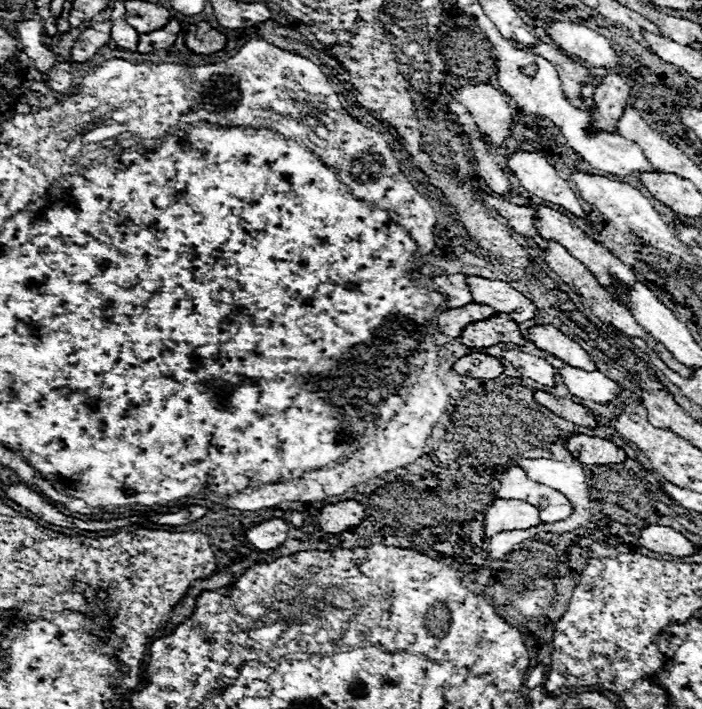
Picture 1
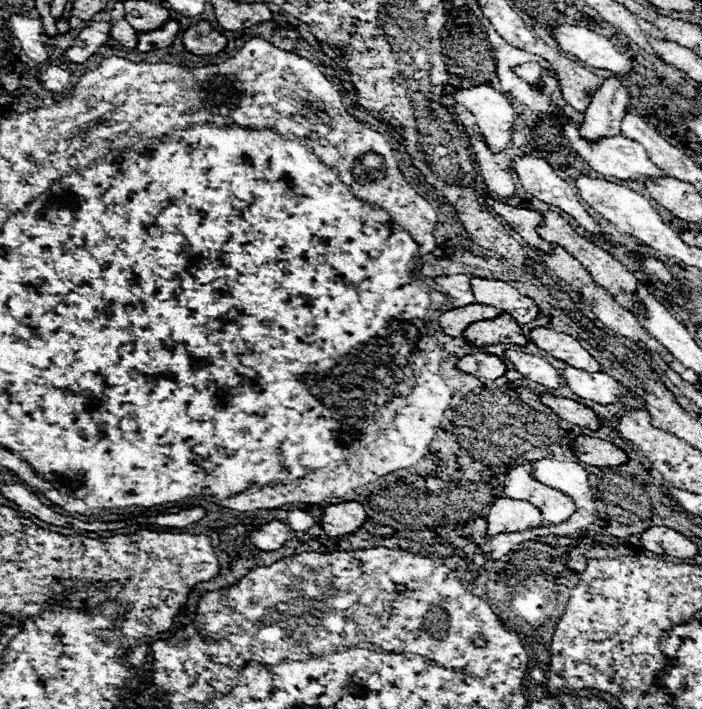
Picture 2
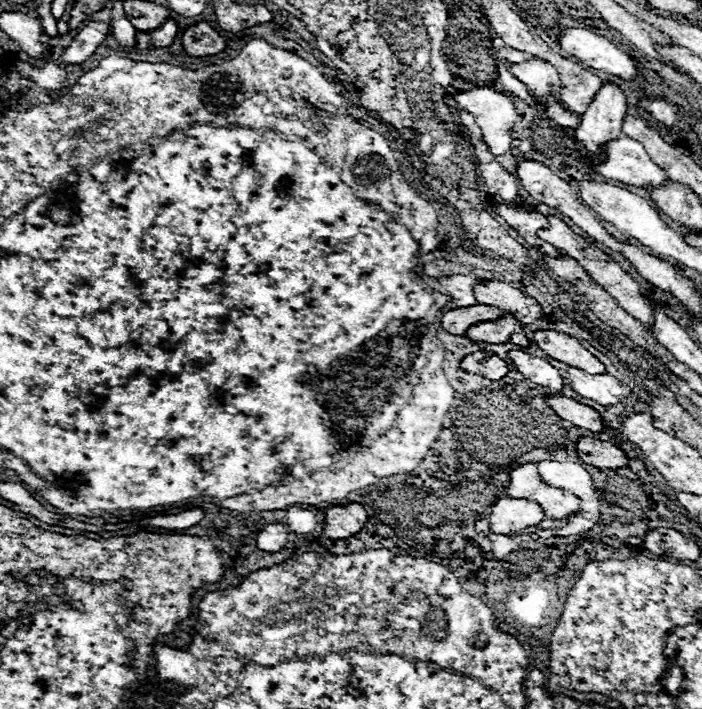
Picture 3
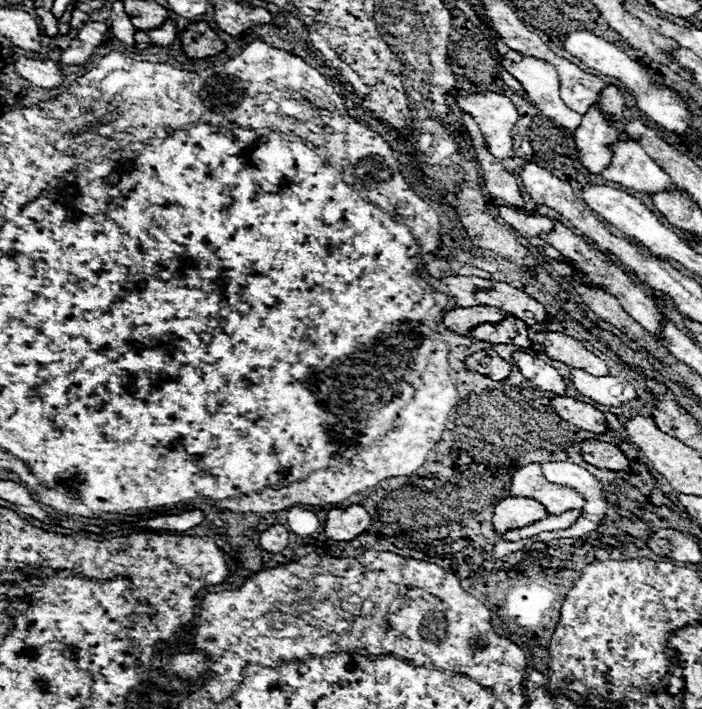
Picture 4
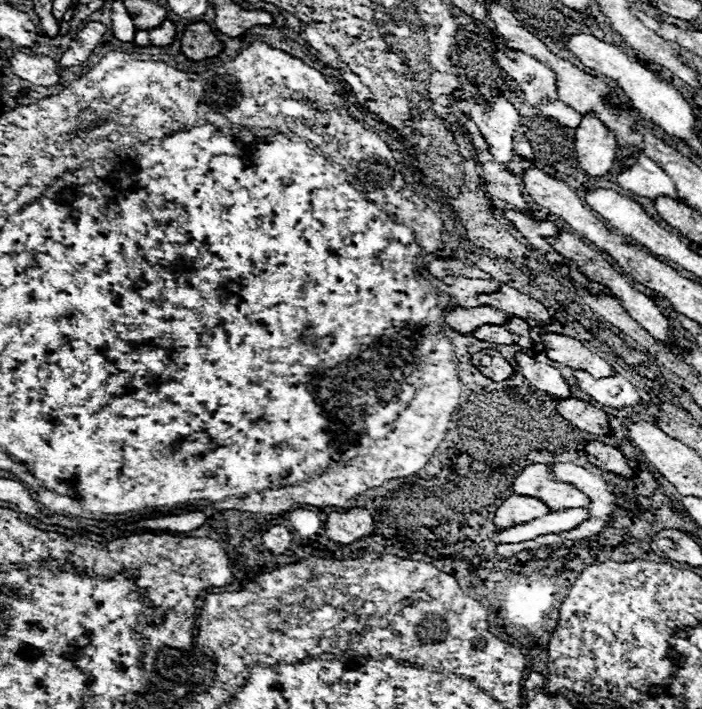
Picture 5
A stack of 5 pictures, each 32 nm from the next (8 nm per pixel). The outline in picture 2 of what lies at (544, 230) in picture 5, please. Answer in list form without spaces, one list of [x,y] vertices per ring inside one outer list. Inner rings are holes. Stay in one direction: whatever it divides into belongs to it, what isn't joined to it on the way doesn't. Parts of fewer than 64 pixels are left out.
[[[486,196],[486,204],[492,206],[522,238],[528,240],[528,244],[544,250],[544,252],[550,252],[550,244],[544,242],[538,234],[536,234],[536,226],[540,224],[540,212],[536,210],[530,210],[530,208],[516,208],[516,206],[510,206],[502,200],[496,200],[496,198],[490,198]]]

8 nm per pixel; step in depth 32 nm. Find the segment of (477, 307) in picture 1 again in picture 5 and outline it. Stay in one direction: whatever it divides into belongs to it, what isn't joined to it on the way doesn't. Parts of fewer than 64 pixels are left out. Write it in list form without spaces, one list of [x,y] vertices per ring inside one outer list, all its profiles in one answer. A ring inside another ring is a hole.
[[[454,308],[452,312],[446,314],[446,324],[460,332],[460,334],[470,334],[474,332],[480,324],[504,324],[508,320],[508,314],[496,310],[496,308]]]

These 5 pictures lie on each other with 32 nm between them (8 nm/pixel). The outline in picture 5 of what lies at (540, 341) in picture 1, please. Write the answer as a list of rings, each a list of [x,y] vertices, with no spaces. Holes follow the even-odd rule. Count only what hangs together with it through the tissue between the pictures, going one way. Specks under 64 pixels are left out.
[[[540,334],[540,344],[550,360],[570,368],[584,368],[592,376],[612,376],[612,366],[582,346],[580,340],[564,334]]]

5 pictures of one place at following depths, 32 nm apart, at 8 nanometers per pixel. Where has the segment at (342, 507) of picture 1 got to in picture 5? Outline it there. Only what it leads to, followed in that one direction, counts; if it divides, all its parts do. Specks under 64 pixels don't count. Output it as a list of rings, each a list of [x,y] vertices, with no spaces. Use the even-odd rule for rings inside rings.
[[[350,508],[342,512],[330,512],[326,520],[326,536],[334,542],[350,544],[362,536],[370,536],[374,530],[374,520],[364,508]]]

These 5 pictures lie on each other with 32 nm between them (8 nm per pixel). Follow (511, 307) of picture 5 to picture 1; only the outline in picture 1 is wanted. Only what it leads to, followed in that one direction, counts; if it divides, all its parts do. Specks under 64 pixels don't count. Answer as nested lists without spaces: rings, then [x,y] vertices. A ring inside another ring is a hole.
[[[466,276],[466,284],[476,304],[488,304],[496,312],[508,314],[516,324],[522,324],[524,320],[534,316],[536,306],[526,296],[522,296],[518,290],[514,290],[502,280]]]

